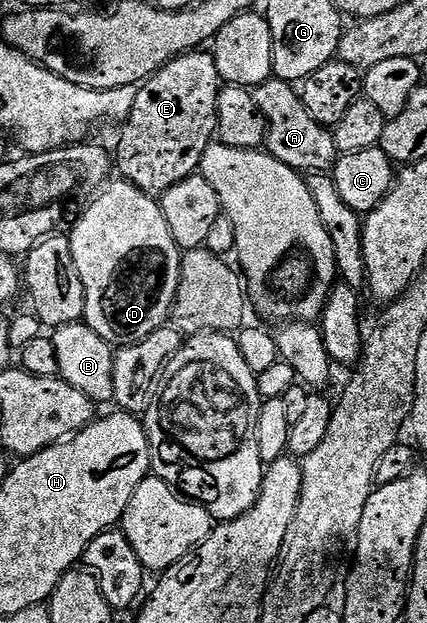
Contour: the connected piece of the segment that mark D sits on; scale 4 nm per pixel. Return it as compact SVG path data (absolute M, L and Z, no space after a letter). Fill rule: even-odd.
M124 181L110 182L98 194L97 198L85 208L85 212L82 213L81 218L73 224L71 230L68 232L68 237L69 244L71 245L71 257L75 257L75 269L79 269L79 277L85 286L85 318L83 322L91 329L95 329L95 333L99 333L99 337L103 337L103 341L112 343L114 348L117 349L130 347L139 341L143 341L147 337L151 337L151 333L155 333L158 329L166 326L170 322L173 314L175 293L179 289L181 256L183 252L177 246L175 237L171 237L171 229L167 229L167 217L163 217L161 204L154 196L143 193L134 183Z

